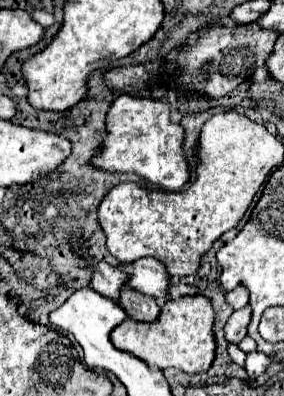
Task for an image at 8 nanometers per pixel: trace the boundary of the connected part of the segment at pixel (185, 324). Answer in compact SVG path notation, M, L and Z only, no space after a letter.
M182 295L180 299L166 301L158 319L148 325L126 319L112 331L110 339L112 345L116 345L116 349L132 353L150 367L176 367L184 373L202 373L208 371L208 367L214 361L212 325L214 311L210 299L204 295Z

